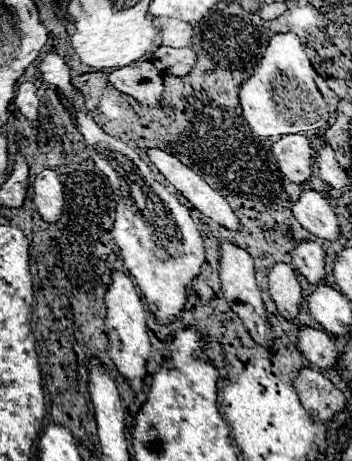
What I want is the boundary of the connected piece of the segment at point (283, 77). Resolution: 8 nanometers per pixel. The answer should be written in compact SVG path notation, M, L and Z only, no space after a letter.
M292 32L274 34L266 46L262 62L254 74L242 82L238 92L242 116L250 124L252 132L264 138L278 138L284 134L304 134L324 128L330 120L330 112L314 76L316 70L312 68L298 36Z

